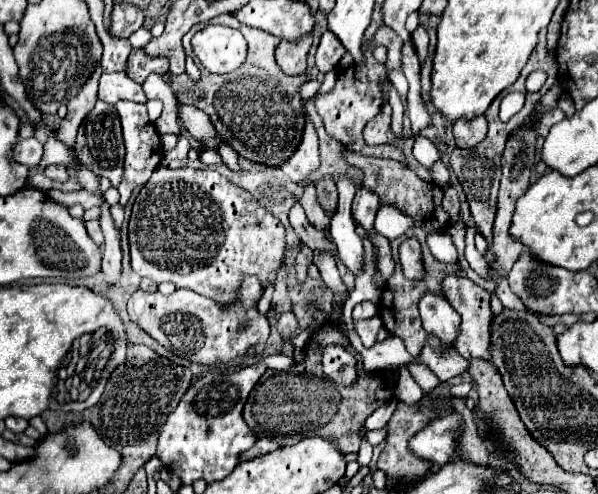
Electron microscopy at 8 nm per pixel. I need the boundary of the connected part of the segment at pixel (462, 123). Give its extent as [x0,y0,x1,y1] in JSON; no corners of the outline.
[452,116,486,148]

